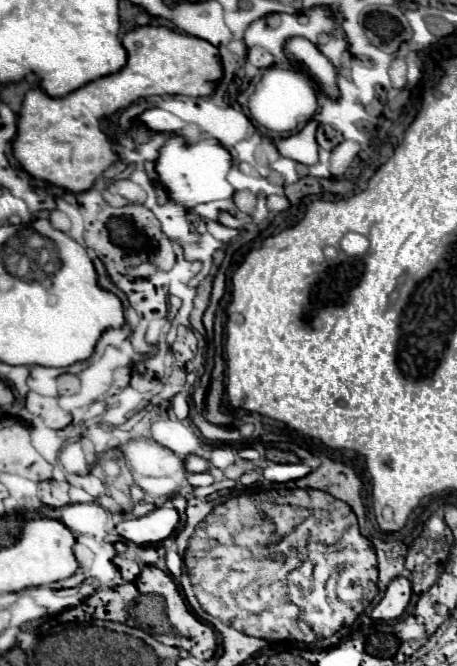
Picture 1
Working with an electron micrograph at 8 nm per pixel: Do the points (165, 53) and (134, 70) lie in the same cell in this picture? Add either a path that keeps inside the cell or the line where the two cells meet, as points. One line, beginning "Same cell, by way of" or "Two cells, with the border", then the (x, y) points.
Same cell, by way of (150, 60)

